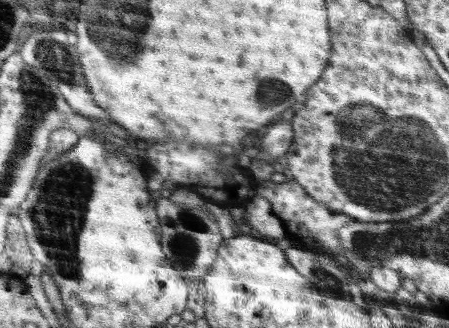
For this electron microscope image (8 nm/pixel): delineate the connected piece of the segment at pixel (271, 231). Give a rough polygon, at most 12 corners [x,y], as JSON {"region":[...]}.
{"region":[[261,195],[244,203],[252,236],[275,241],[287,235]]}

